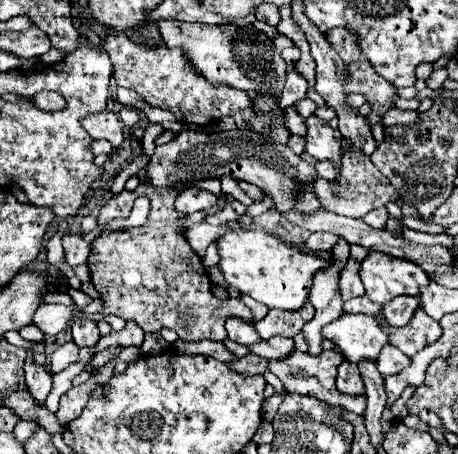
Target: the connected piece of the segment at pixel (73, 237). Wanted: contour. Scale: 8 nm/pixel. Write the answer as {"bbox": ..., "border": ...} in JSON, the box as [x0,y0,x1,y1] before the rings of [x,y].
{"bbox":[63,234,91,266],"border":[[[65,234],[63,236],[63,248],[65,248],[65,260],[71,266],[85,264],[87,262],[87,256],[91,252],[89,242],[85,242],[81,234]]]}

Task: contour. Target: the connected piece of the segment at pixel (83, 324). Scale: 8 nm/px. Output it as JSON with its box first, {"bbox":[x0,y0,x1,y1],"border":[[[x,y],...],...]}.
{"bbox":[71,318,101,348],"border":[[[75,318],[71,322],[71,328],[73,328],[73,342],[79,348],[95,348],[97,346],[97,342],[99,342],[101,336],[99,336],[99,330],[97,330],[95,322]]]}

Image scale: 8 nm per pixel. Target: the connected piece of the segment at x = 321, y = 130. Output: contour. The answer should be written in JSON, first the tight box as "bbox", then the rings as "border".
{"bbox":[305,116,341,168],"border":[[[317,116],[307,118],[307,146],[305,152],[317,160],[331,160],[335,168],[341,168],[341,134],[339,130],[329,128]]]}

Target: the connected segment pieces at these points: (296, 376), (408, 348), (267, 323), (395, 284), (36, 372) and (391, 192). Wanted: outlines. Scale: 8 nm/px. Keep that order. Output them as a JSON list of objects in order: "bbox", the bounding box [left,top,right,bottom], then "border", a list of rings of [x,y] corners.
[{"bbox":[267,350,365,414],"border":[[[327,350],[327,352],[321,352],[319,356],[311,356],[309,352],[291,352],[291,356],[287,356],[287,360],[269,360],[267,362],[267,370],[273,372],[283,384],[285,384],[285,390],[287,392],[297,392],[297,394],[309,394],[309,396],[315,396],[327,404],[339,404],[343,406],[345,410],[349,412],[355,412],[355,414],[363,414],[365,412],[365,398],[355,398],[355,396],[347,396],[347,394],[341,394],[336,387],[337,368],[343,362],[344,358],[340,354],[335,354],[333,350]]]},{"bbox":[375,308,441,358],"border":[[[421,308],[415,310],[415,316],[411,318],[411,324],[405,324],[403,328],[391,328],[383,316],[383,312],[379,312],[379,316],[375,316],[379,320],[379,324],[383,324],[383,328],[387,328],[387,334],[391,336],[391,344],[399,350],[403,350],[409,358],[413,358],[421,348],[425,348],[427,344],[435,342],[441,336],[441,326],[437,320],[429,318]]]},{"bbox":[255,300,313,340],"border":[[[307,300],[307,304],[303,308],[299,308],[299,312],[283,312],[283,310],[275,310],[271,308],[267,312],[267,316],[255,324],[259,336],[263,340],[271,338],[271,336],[295,336],[297,332],[301,332],[303,324],[309,322],[313,318],[313,306]]]},{"bbox":[361,250,431,306],"border":[[[369,250],[369,256],[361,264],[361,282],[365,296],[383,306],[399,294],[419,296],[419,286],[427,286],[431,278],[411,260]]]},{"bbox":[23,342,53,402],"border":[[[35,342],[33,348],[27,348],[27,360],[25,360],[25,366],[23,366],[23,370],[25,370],[25,386],[31,390],[31,394],[39,402],[43,402],[47,398],[47,394],[49,394],[49,390],[53,386],[51,374],[43,366],[33,362],[33,356],[43,352],[43,350],[45,350],[45,342]]]},{"bbox":[313,152,399,218],"border":[[[361,152],[343,154],[343,168],[341,168],[339,182],[318,178],[313,188],[324,209],[349,218],[363,218],[367,212],[375,208],[383,208],[387,202],[399,200],[399,194],[395,192],[395,188],[391,188],[391,182],[375,168],[369,156],[363,156]]]}]

